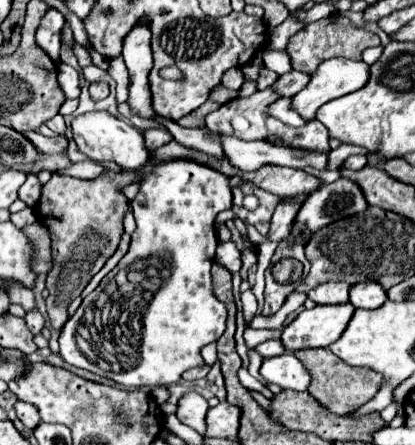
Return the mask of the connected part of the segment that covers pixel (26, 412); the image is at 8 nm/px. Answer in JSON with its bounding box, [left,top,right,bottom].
[16,401,40,429]

